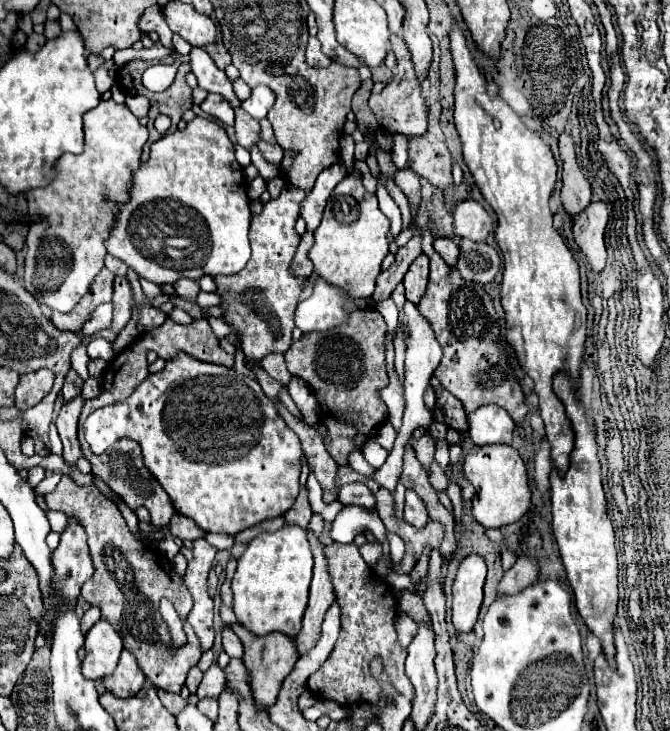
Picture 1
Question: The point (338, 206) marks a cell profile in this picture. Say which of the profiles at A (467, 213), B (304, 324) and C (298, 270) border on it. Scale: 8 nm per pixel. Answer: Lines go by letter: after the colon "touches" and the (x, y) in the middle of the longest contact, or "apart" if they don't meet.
A: apart
B: touches (333, 286)
C: touches (309, 250)

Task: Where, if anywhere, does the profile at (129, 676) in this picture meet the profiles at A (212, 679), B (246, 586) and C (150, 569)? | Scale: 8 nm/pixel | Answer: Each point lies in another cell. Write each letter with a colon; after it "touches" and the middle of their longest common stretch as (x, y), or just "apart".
A: apart
B: apart
C: touches (137, 664)

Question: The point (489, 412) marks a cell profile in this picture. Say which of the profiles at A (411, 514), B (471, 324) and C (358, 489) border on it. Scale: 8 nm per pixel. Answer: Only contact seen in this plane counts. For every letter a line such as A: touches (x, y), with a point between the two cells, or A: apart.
A: apart
B: touches (499, 406)
C: apart

